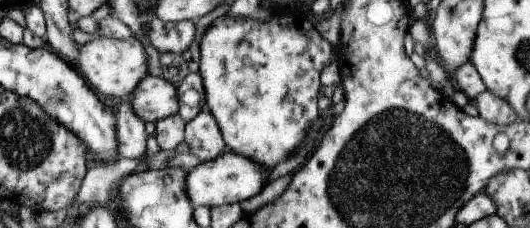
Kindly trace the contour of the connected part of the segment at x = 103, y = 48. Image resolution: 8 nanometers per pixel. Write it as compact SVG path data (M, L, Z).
M132 35L128 40L102 38L96 36L88 44L79 48L74 68L84 78L87 84L104 100L128 98L132 92L146 80L149 75L148 54L144 52L140 40Z

